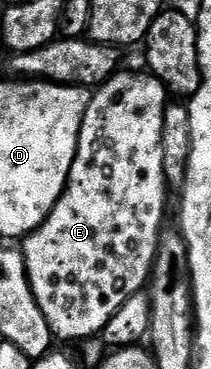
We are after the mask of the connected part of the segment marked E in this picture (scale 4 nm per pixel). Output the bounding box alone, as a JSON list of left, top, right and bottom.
[20,73,171,341]

